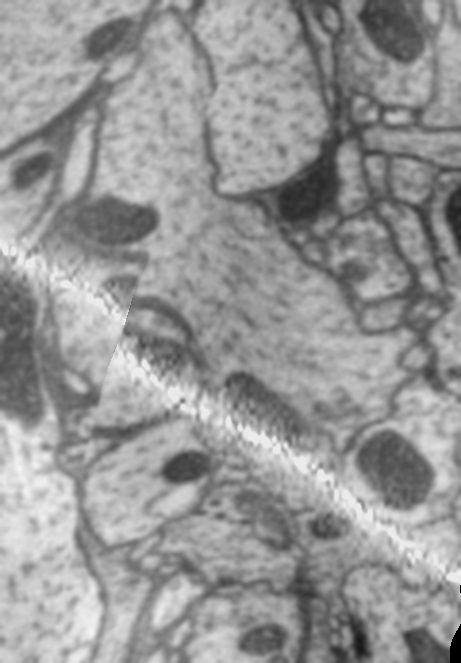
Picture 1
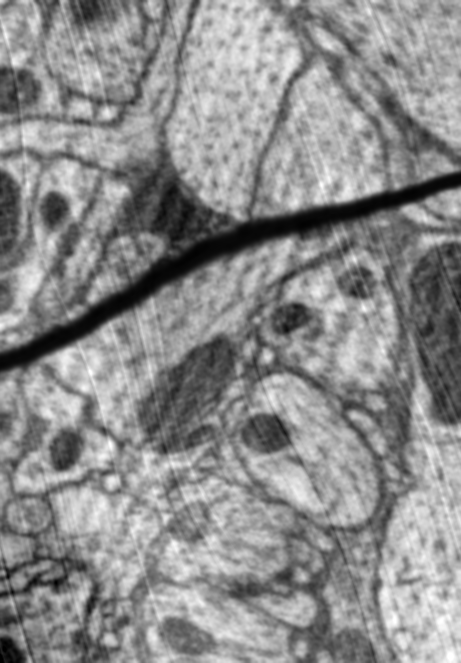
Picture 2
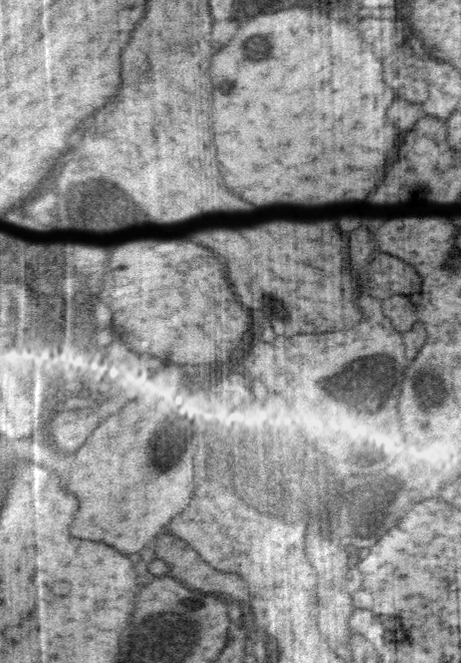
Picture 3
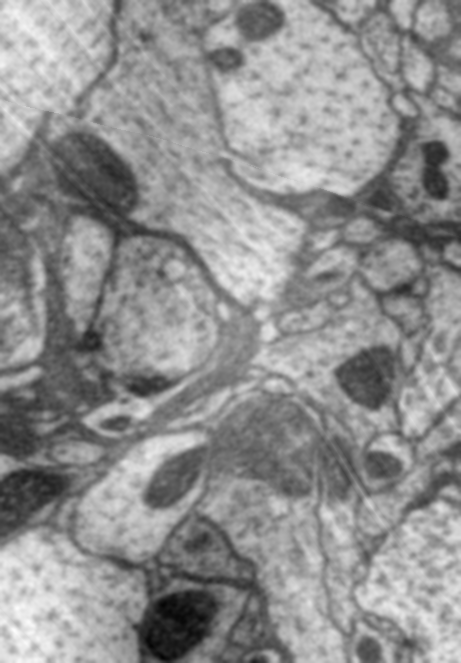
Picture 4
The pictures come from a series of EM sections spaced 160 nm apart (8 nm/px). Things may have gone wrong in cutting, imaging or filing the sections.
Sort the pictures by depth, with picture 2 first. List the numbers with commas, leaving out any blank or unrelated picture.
2, 1, 3, 4

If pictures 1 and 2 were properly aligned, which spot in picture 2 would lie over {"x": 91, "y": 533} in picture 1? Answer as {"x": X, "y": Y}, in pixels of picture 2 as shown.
{"x": 370, "y": 514}

